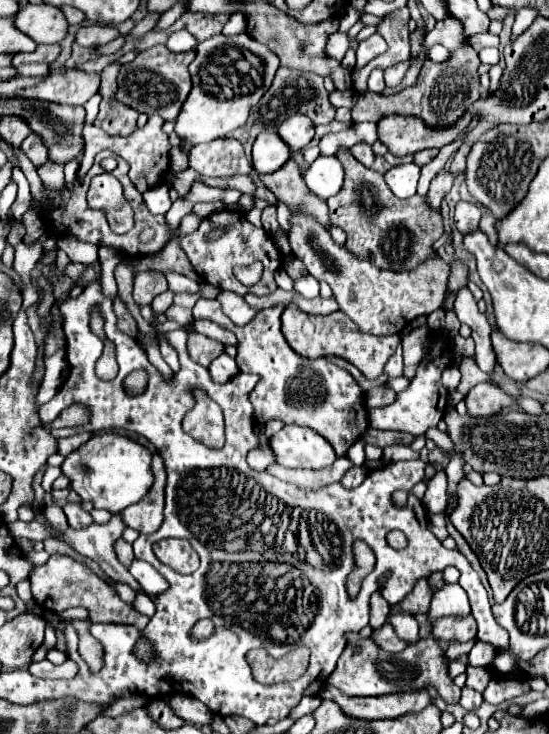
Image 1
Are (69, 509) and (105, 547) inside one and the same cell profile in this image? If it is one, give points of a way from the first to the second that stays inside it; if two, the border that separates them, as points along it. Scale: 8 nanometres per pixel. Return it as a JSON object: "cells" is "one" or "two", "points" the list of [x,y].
{"cells":"two","points":[[68,527],[71,527],[73,530],[82,530],[87,529],[89,526],[91,526],[91,524],[94,523]]}

